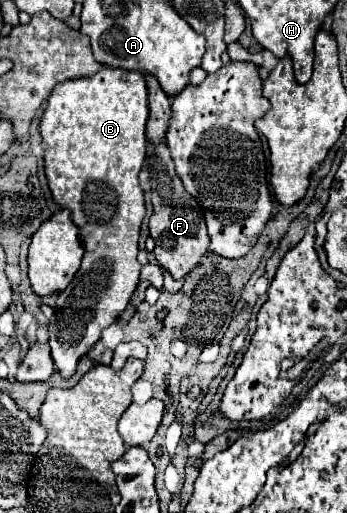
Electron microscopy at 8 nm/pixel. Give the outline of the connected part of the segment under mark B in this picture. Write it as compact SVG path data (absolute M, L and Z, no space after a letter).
M107 68L107 70L101 70L93 76L83 76L83 78L75 78L75 80L67 80L67 82L61 82L57 84L55 92L51 94L49 98L49 104L41 116L41 138L43 138L43 148L45 148L45 176L47 176L47 184L49 184L49 190L51 190L51 196L53 200L61 206L61 208L67 208L71 210L71 220L75 222L75 226L79 228L79 234L83 236L83 246L85 246L85 256L83 256L83 262L81 262L81 268L79 272L75 274L75 278L71 280L71 284L59 294L57 298L57 304L55 304L55 314L57 318L51 320L49 324L49 346L51 346L51 356L53 356L53 362L57 366L57 370L61 372L63 378L69 378L75 368L77 368L77 360L81 356L85 356L93 344L99 340L101 332L111 326L117 316L127 308L137 284L139 284L139 270L141 270L141 264L137 260L137 252L139 252L139 228L141 228L141 222L143 222L143 216L145 216L145 200L143 200L143 190L137 182L137 174L139 170L143 168L143 160L145 160L145 124L147 124L147 114L149 114L149 108L147 108L147 86L145 86L145 78L141 72L127 72L127 70L119 70L119 68Z

